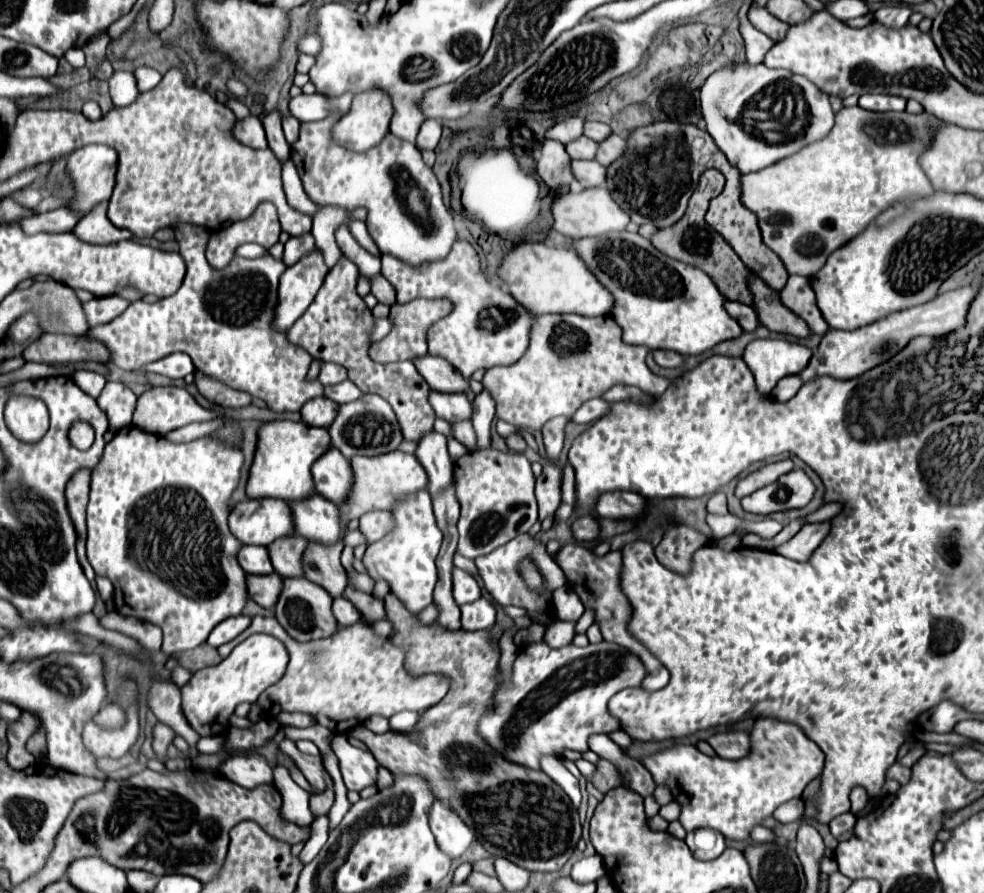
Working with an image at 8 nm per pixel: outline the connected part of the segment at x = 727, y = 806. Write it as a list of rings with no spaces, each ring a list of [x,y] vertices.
[[[756,719],[752,749],[738,761],[708,757],[692,745],[676,745],[646,757],[642,763],[652,773],[656,785],[668,787],[674,801],[682,805],[680,823],[686,831],[710,827],[728,839],[746,841],[752,825],[760,825],[764,817],[772,817],[778,805],[800,797],[806,785],[822,773],[824,753],[800,727],[776,719]]]

